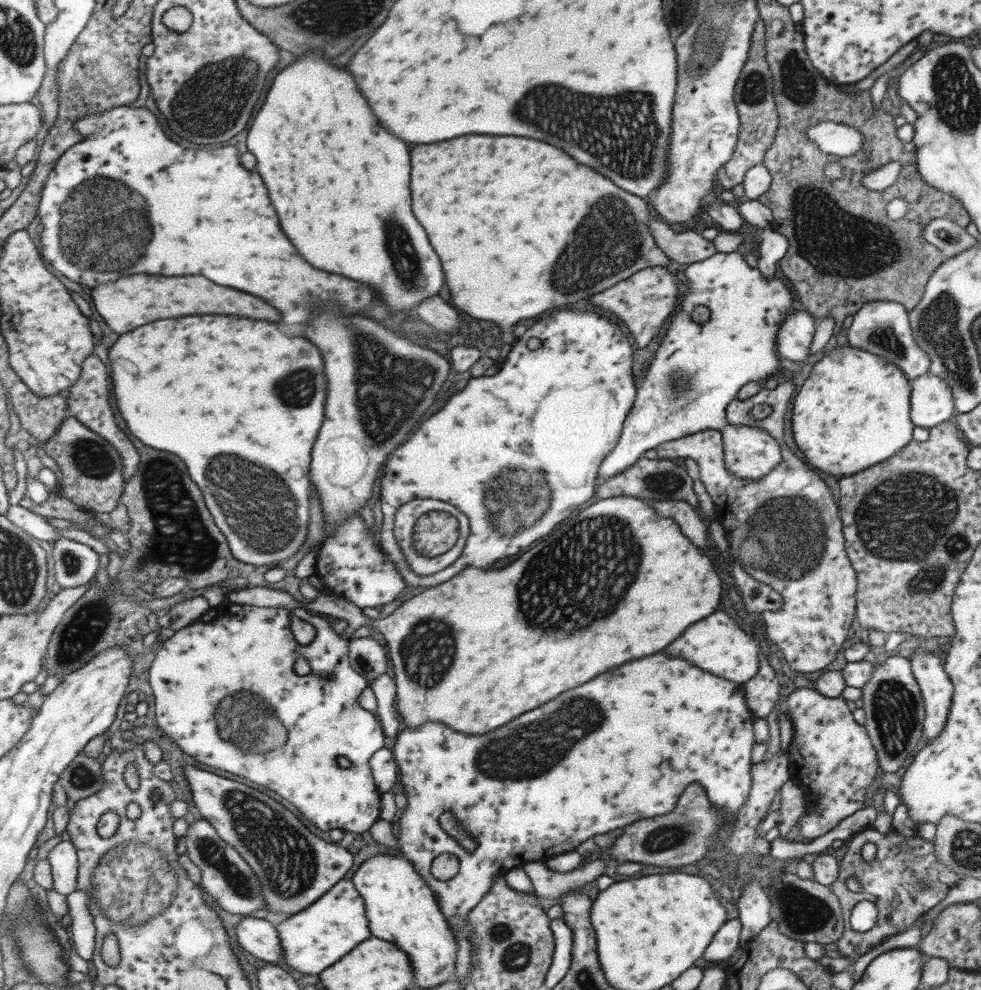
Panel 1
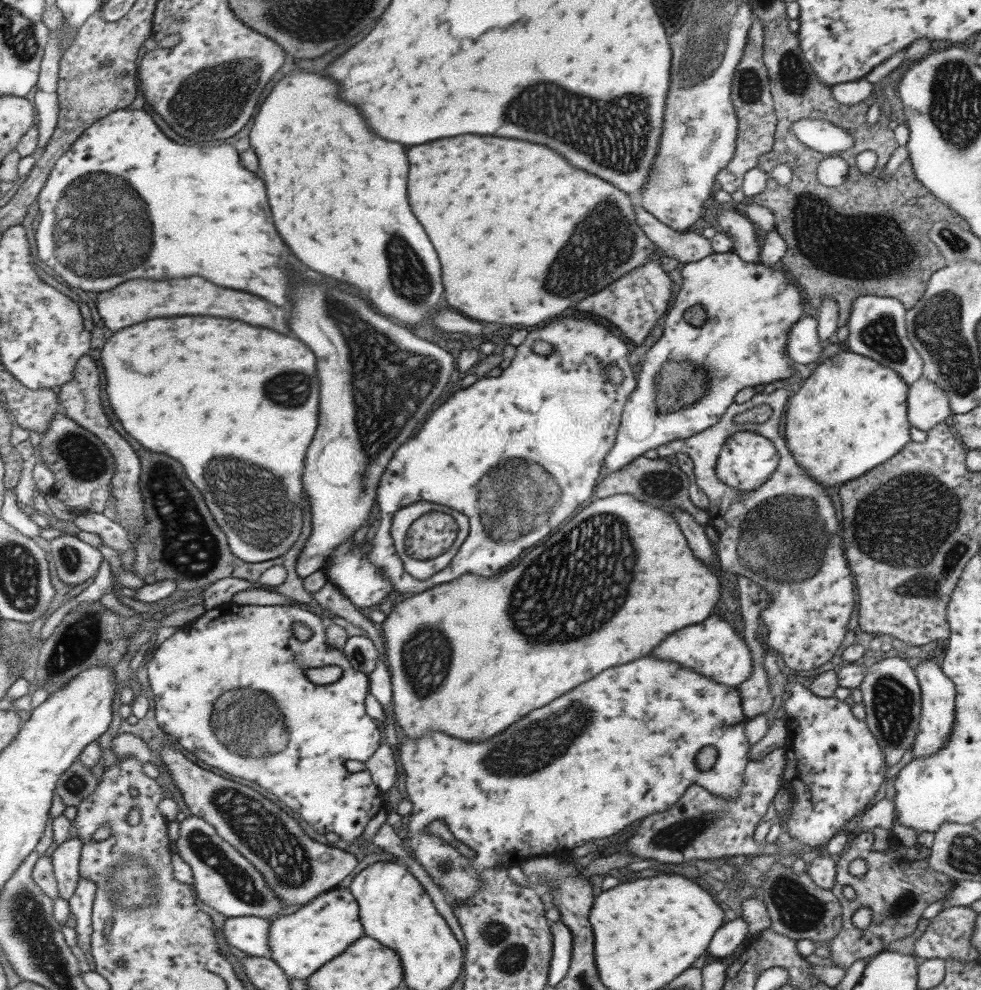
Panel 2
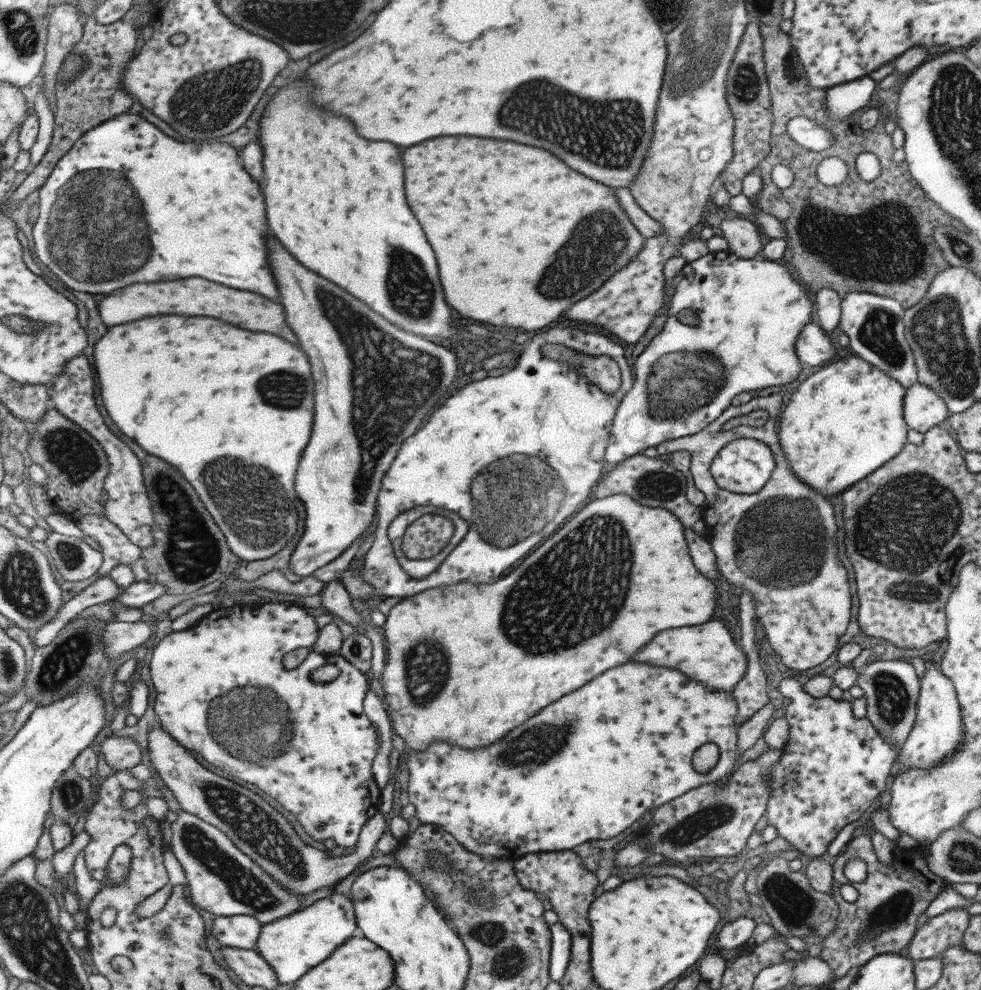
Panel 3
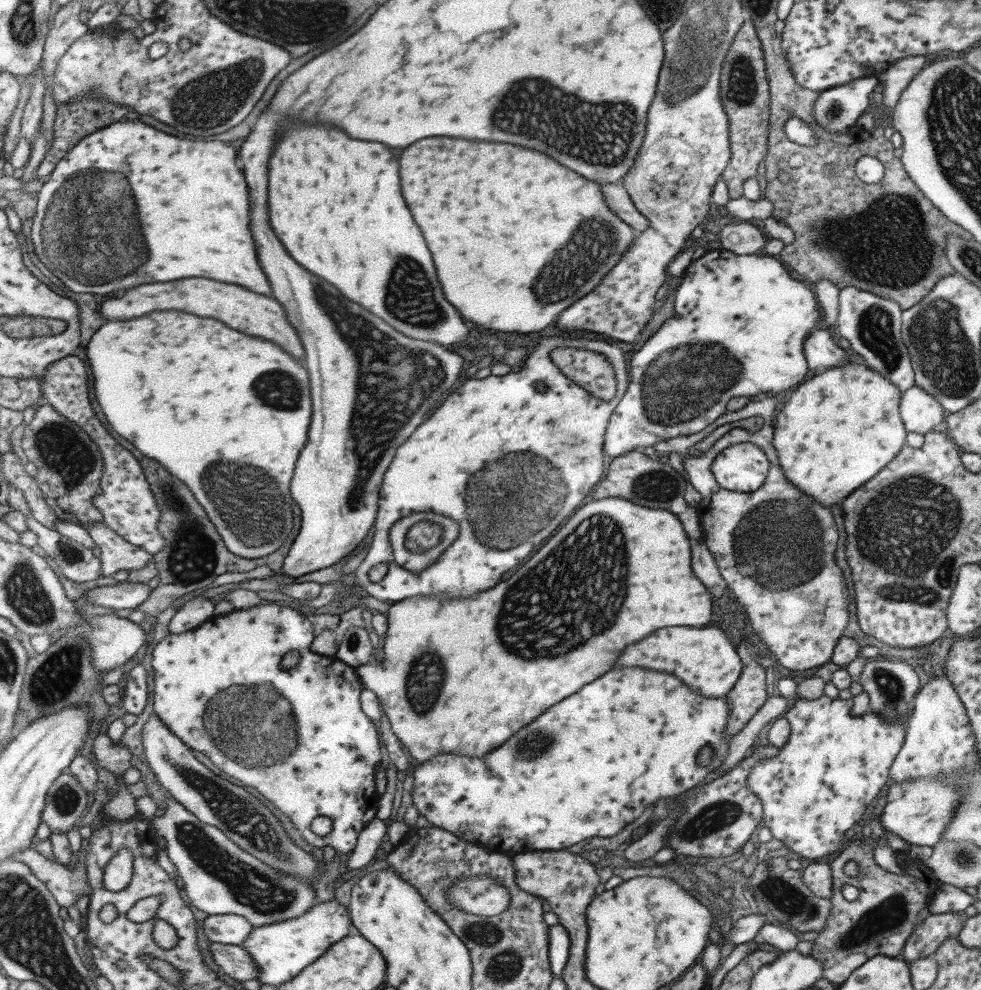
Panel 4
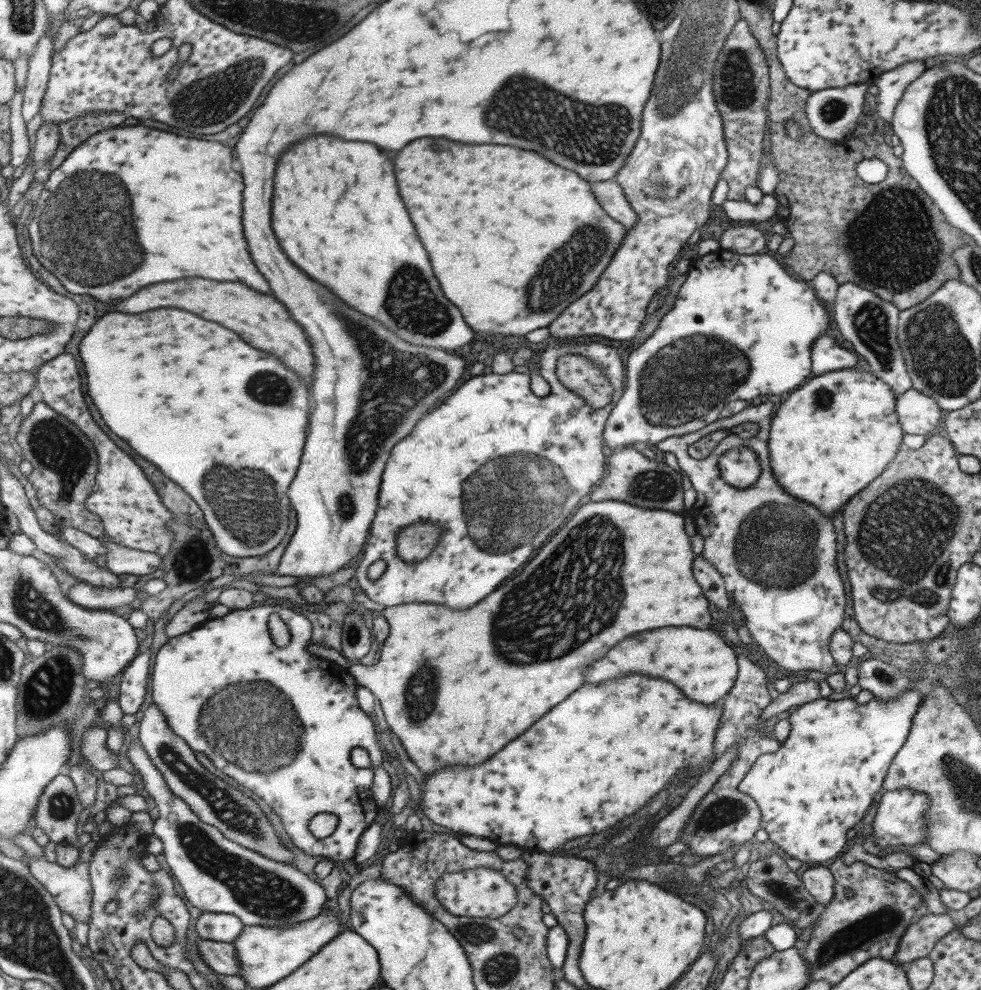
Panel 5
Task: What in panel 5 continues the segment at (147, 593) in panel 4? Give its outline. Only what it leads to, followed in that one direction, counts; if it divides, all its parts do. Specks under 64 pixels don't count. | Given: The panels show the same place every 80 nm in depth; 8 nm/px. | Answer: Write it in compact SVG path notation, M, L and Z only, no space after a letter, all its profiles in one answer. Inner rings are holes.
M72 582L66 595L75 601L75 604L82 605L87 609L110 610L117 606L123 606L123 604L131 604L137 598L139 590L140 588L105 588L91 583Z

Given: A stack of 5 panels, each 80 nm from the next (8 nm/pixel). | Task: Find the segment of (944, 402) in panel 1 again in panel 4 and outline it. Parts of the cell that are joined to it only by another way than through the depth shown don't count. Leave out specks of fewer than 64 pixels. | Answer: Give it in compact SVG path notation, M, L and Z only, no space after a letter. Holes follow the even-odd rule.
M913 385L900 394L898 413L906 432L924 435L939 424L947 412L934 396Z

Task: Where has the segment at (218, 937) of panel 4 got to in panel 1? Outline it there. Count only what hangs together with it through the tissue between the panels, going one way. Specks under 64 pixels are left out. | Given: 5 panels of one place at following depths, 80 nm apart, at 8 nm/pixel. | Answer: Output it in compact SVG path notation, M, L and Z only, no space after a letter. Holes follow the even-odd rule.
M243 918L235 930L236 941L247 952L267 963L280 964L282 950L270 920Z

